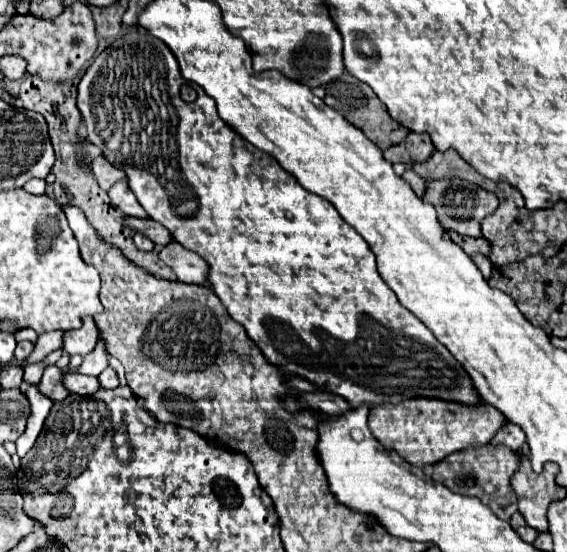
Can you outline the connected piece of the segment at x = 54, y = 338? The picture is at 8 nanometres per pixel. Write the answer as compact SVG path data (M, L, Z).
M52 330L52 332L39 335L38 342L35 344L32 354L27 357L28 363L40 362L44 360L52 350L62 348L64 334L66 334L64 330Z

